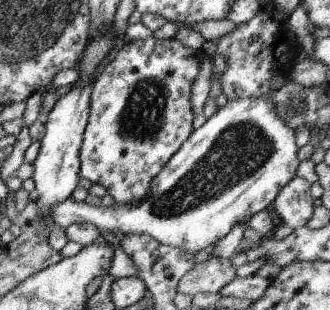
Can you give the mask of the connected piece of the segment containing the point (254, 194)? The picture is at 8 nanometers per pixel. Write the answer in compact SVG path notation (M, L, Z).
M234 98L234 100L227 100L226 104L224 104L222 108L218 108L218 110L206 119L199 128L194 129L190 133L190 136L182 142L180 148L174 152L170 157L170 160L168 160L168 162L166 162L162 167L162 170L159 170L156 173L156 176L152 178L150 181L150 190L146 192L146 196L142 198L140 202L133 203L132 205L114 203L112 206L105 208L101 205L88 206L85 200L82 202L76 202L75 200L72 200L71 197L68 197L66 200L62 200L60 204L56 204L56 206L50 210L50 220L52 220L55 225L61 226L62 228L66 228L67 226L70 226L70 224L88 222L88 224L94 224L94 226L98 228L99 232L110 232L110 234L120 232L120 234L123 235L146 234L150 236L150 238L154 238L154 240L158 241L161 245L182 248L184 252L193 254L209 245L216 244L218 240L224 238L224 236L230 232L230 228L234 228L234 224L240 224L240 222L247 224L248 220L250 220L254 214L258 214L258 212L266 210L266 208L272 204L272 200L276 198L278 190L295 177L294 172L296 172L296 168L299 163L298 158L296 158L297 150L298 147L296 146L294 130L290 130L290 128L286 126L286 122L284 122L282 118L278 118L278 114L276 114L276 106L274 106L274 102L272 102L270 98Z

